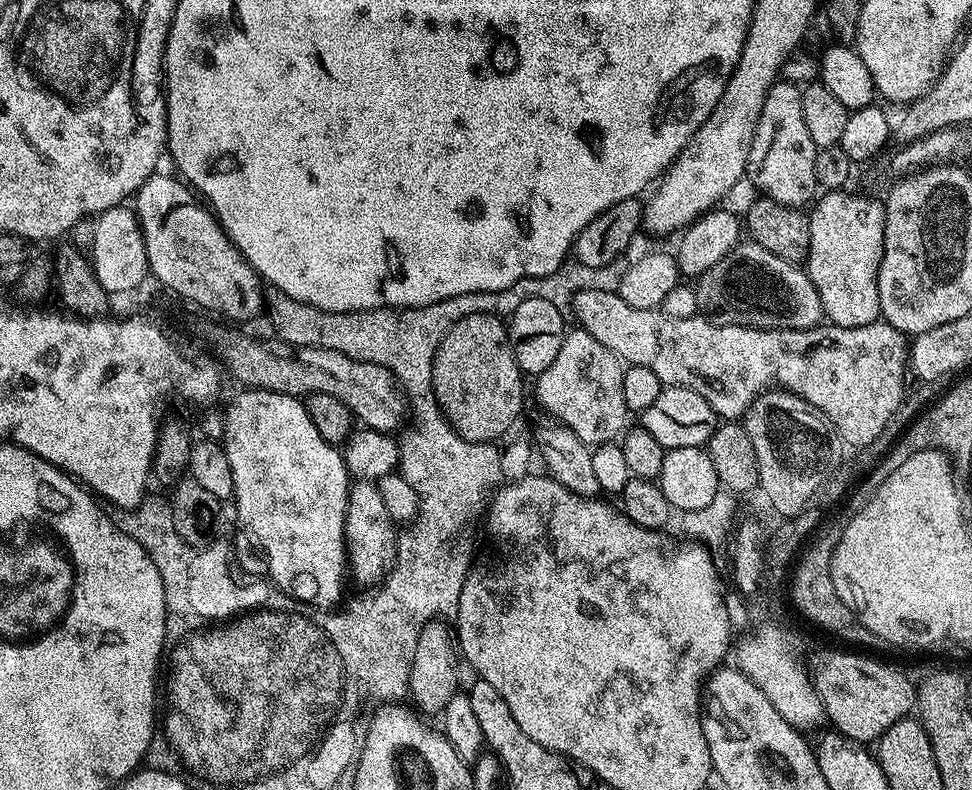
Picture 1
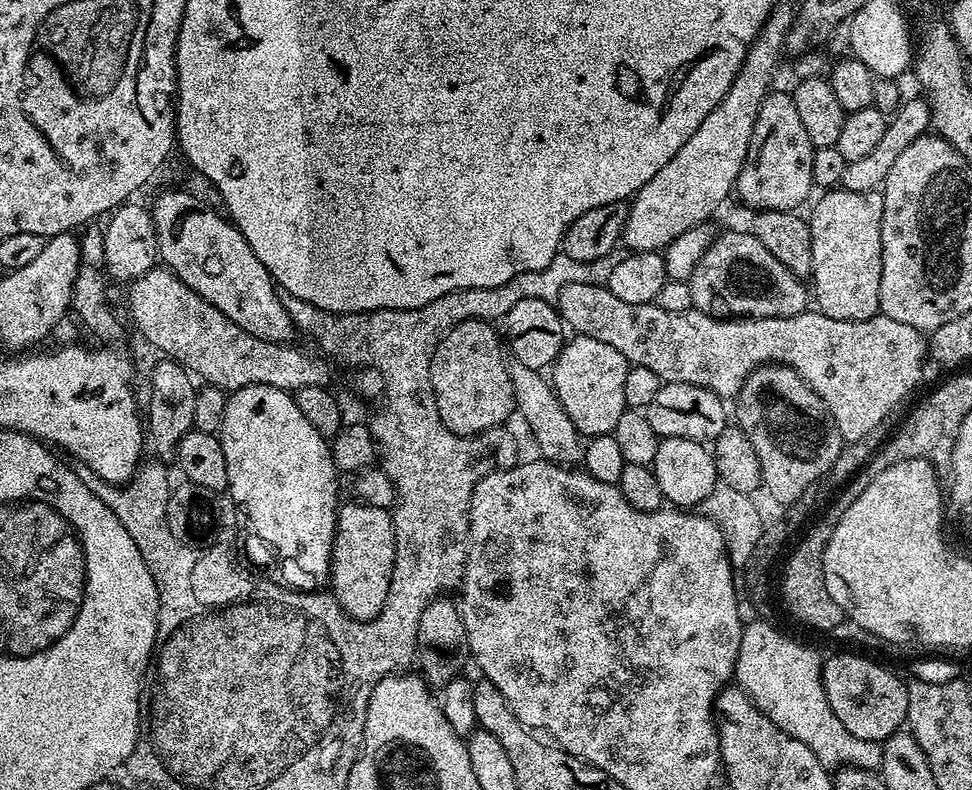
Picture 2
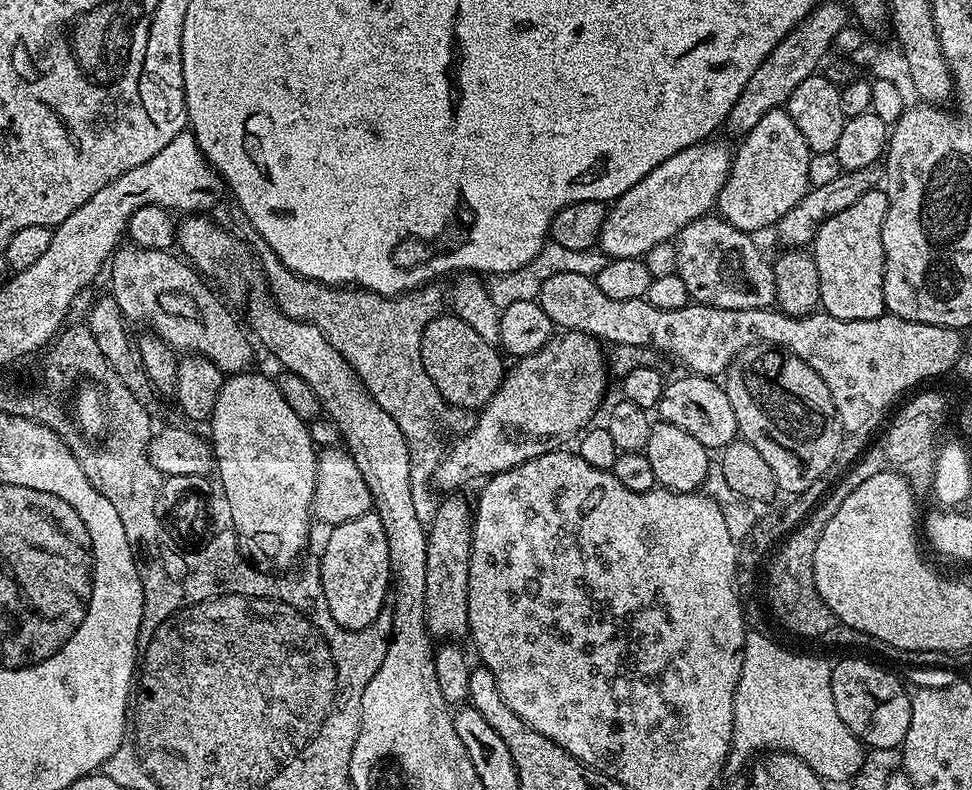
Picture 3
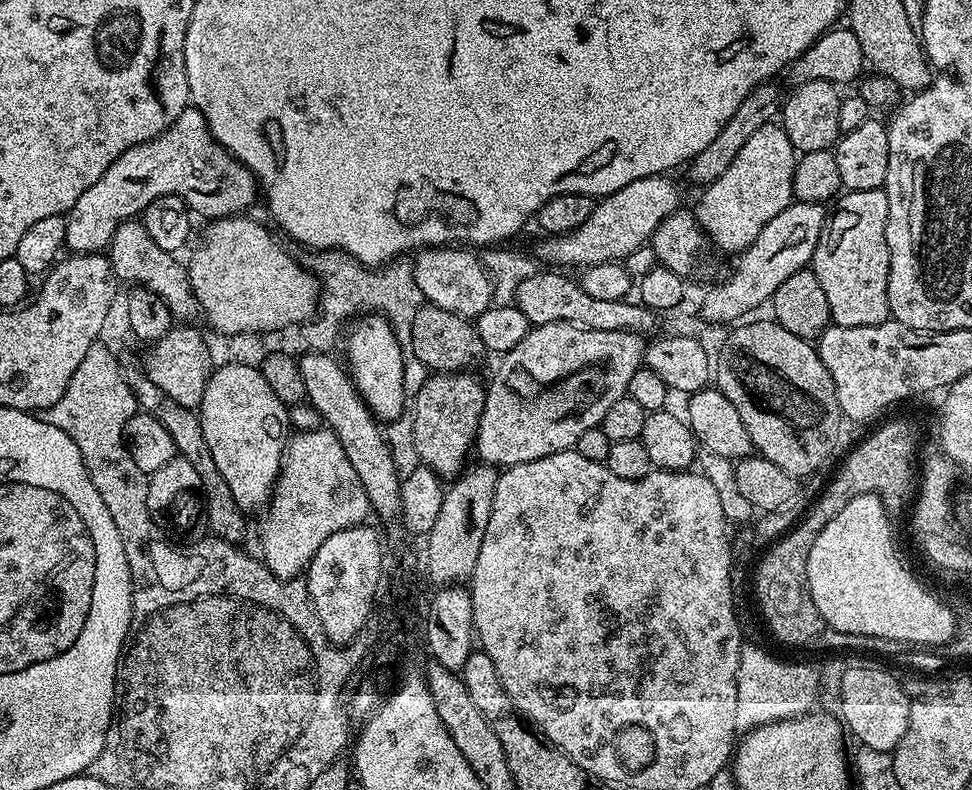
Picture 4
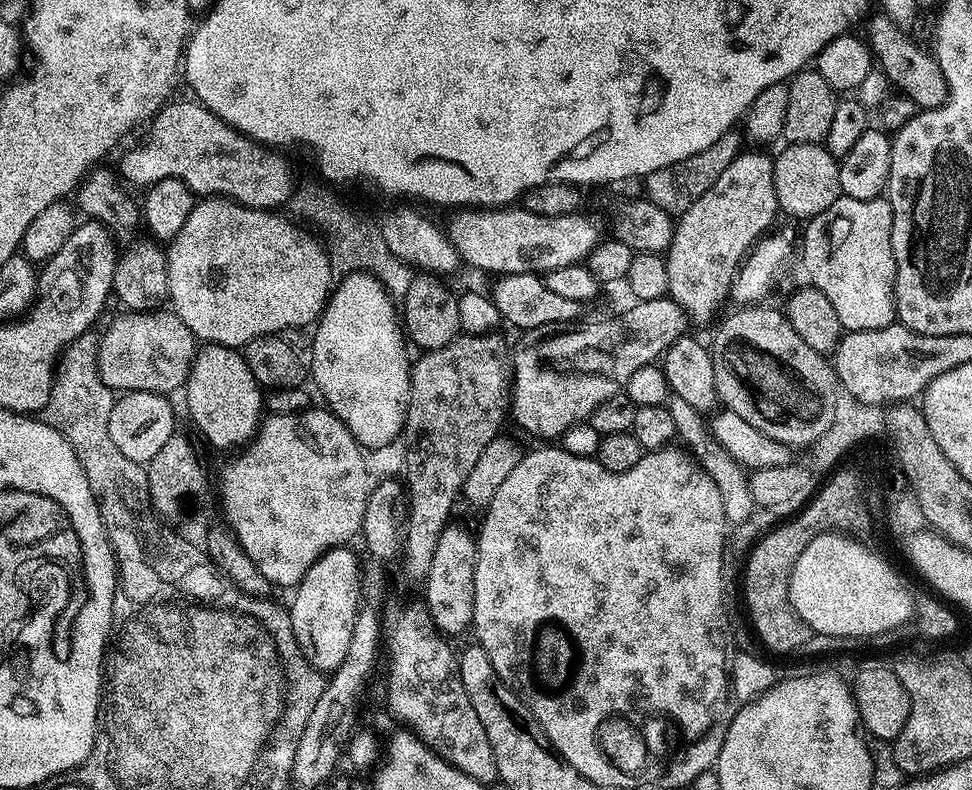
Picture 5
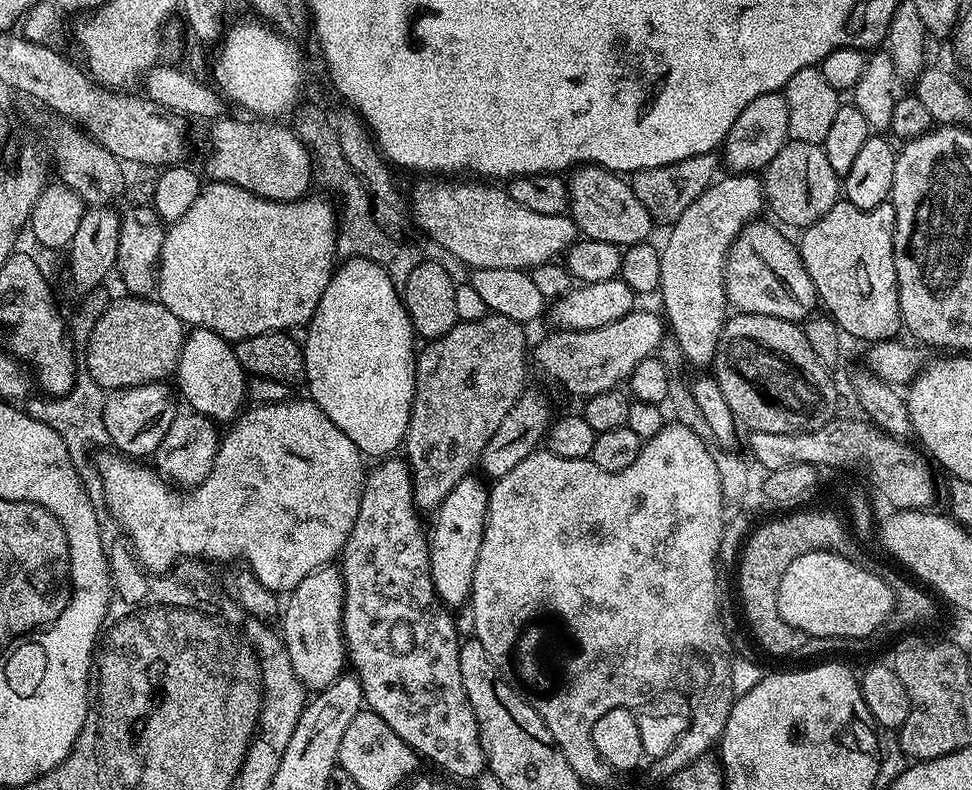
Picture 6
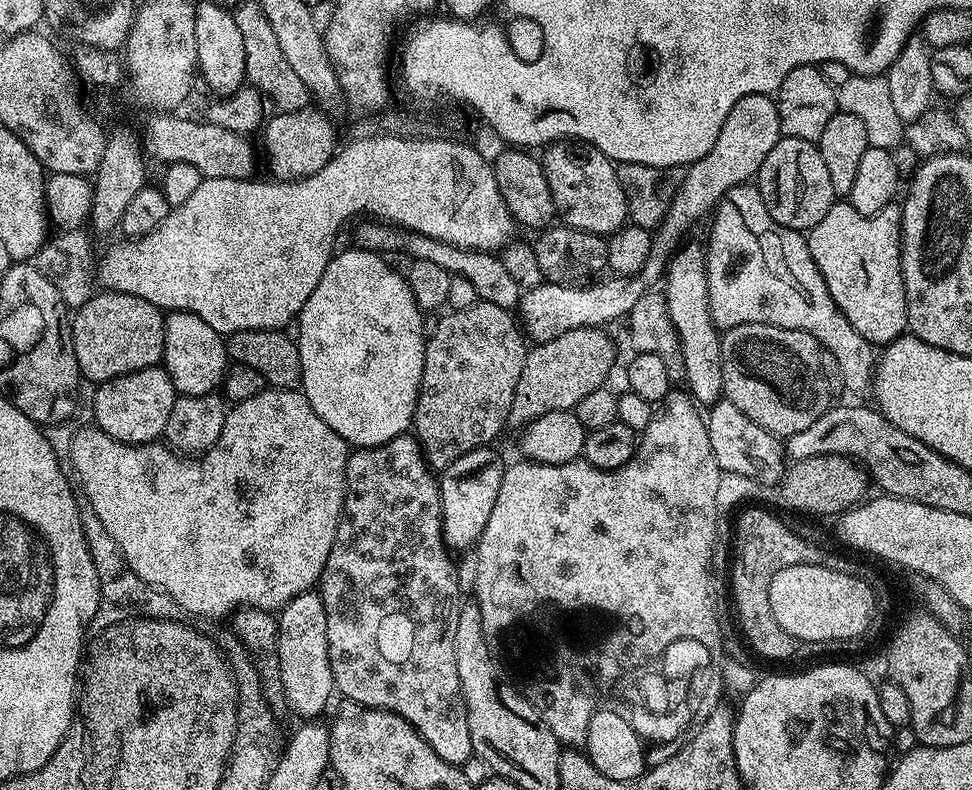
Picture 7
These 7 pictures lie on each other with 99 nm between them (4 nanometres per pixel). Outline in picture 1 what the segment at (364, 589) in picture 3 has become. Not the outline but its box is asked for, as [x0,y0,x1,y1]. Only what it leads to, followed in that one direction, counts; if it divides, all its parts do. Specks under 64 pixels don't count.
[344,480,398,585]

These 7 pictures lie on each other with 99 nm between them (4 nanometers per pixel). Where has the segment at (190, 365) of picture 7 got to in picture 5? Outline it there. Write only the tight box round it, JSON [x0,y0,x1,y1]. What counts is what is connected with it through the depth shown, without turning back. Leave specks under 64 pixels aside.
[187,343,266,449]

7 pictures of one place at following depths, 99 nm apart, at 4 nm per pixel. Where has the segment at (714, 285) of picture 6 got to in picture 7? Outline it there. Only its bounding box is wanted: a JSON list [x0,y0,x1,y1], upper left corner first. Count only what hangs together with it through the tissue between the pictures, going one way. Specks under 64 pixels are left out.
[662,244,724,406]

